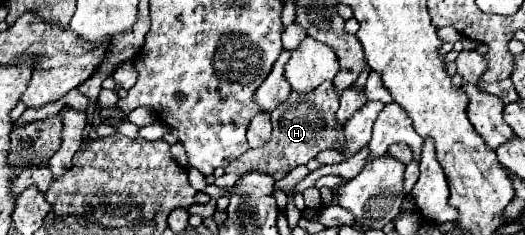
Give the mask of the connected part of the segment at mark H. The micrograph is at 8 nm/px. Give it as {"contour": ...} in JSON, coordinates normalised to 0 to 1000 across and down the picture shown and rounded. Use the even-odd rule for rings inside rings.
{"contour":[[[615,349],[589,400],[554,391],[554,409],[531,443],[520,494],[520,587],[501,630],[474,634],[429,715],[423,753],[410,766],[410,787],[421,800],[446,791],[451,766],[478,719],[512,732],[524,766],[539,757],[554,715],[585,698],[608,638],[642,630],[657,613],[653,545],[638,519],[638,477],[646,460],[646,409],[634,374],[634,349]]]}

